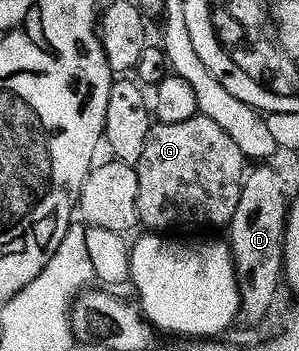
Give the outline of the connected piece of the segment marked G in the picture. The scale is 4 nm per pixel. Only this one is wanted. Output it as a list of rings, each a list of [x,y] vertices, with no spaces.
[[[195,115],[181,122],[153,124],[134,168],[138,175],[136,216],[145,230],[172,231],[175,225],[224,227],[238,207],[246,158],[213,119]]]

